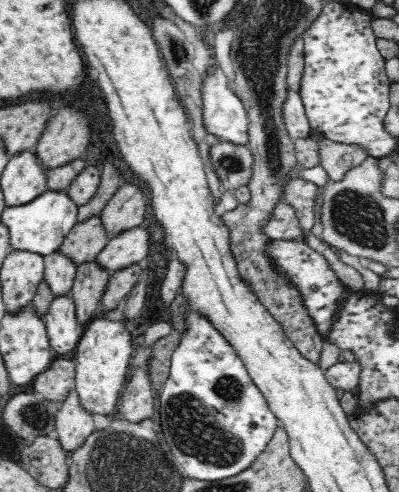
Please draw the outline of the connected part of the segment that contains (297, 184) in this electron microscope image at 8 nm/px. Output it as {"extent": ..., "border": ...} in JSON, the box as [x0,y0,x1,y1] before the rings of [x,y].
{"extent":[278,177,318,233],"border":[[[288,177],[282,187],[282,195],[278,199],[278,202],[290,204],[294,208],[294,213],[304,233],[310,232],[314,221],[316,221],[314,219],[316,193],[318,193],[316,184],[300,178]]]}

